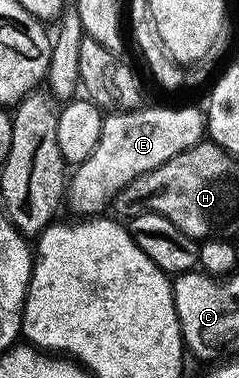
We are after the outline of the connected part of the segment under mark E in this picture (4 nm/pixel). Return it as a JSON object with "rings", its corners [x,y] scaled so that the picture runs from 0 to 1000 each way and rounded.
{"rings":[[[619,280],[439,302],[431,349],[397,402],[301,452],[280,481],[280,545],[322,571],[406,571],[460,542],[485,513],[548,476],[665,444],[715,413],[749,413],[782,392],[862,362],[858,307],[808,280]]]}

